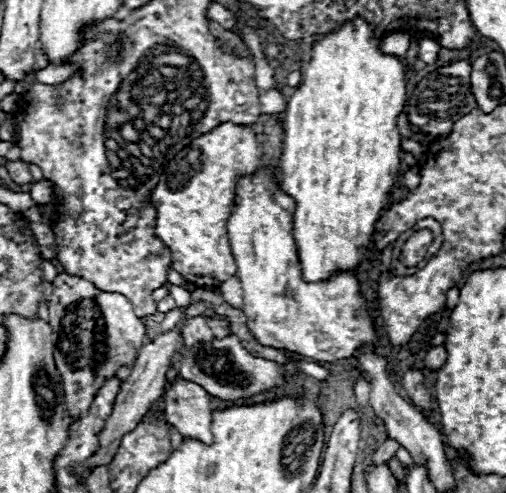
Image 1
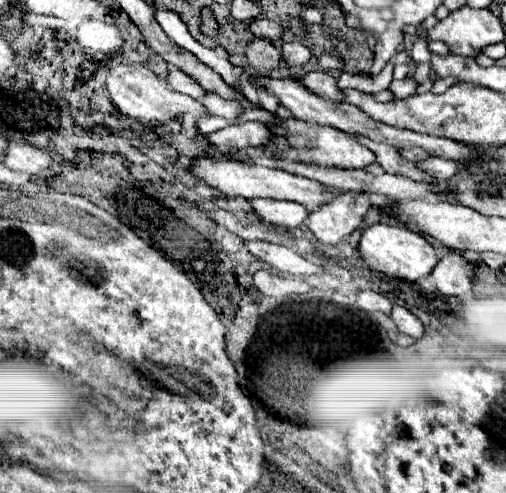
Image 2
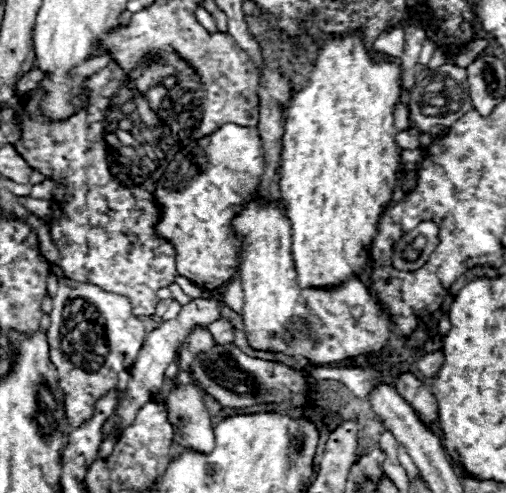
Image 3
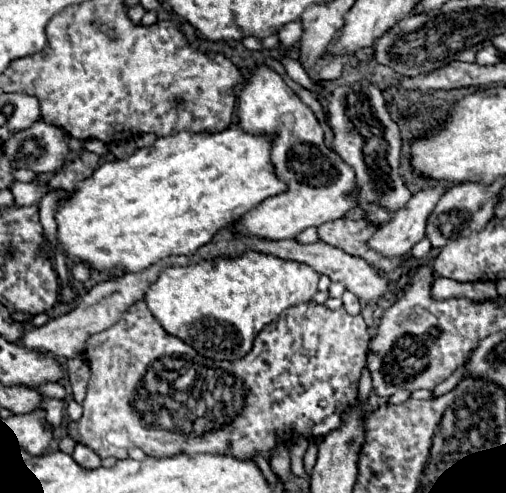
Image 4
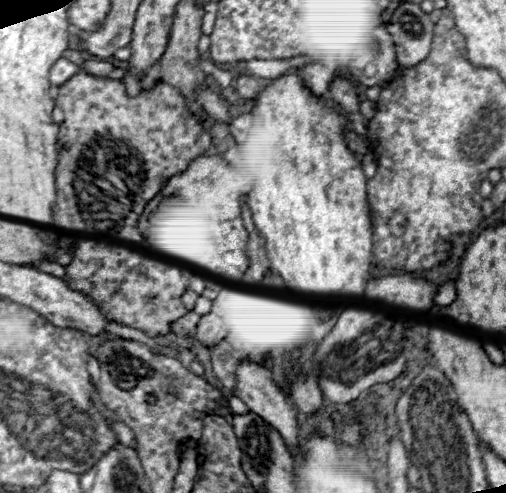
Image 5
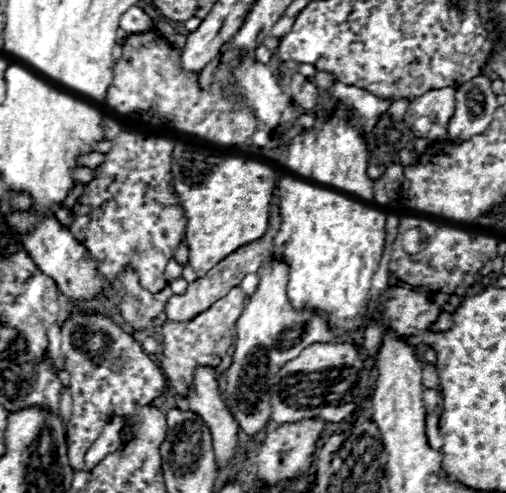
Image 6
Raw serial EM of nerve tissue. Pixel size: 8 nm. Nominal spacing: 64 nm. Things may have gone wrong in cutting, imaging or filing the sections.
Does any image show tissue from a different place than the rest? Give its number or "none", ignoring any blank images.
2

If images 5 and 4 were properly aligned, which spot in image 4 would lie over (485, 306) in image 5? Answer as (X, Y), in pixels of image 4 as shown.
(260, 6)

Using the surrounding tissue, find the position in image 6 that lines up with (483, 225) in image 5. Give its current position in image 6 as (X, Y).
(493, 275)

